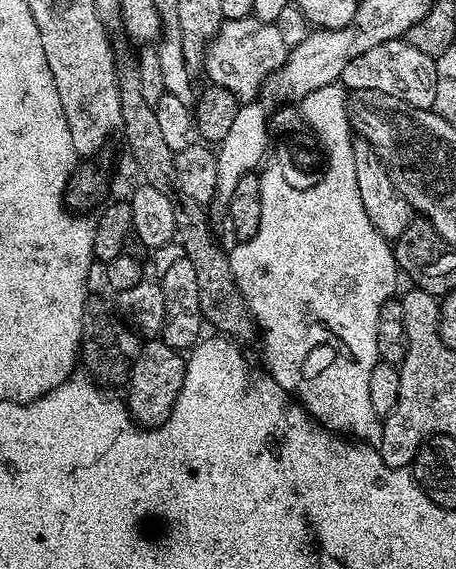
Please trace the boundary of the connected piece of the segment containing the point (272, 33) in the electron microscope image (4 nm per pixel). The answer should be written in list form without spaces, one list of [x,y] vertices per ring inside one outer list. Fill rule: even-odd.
[[[254,17],[224,19],[219,32],[211,38],[207,52],[203,54],[202,70],[214,86],[229,89],[240,101],[255,101],[260,98],[267,78],[281,69],[287,59],[289,47],[274,23],[266,23]]]

